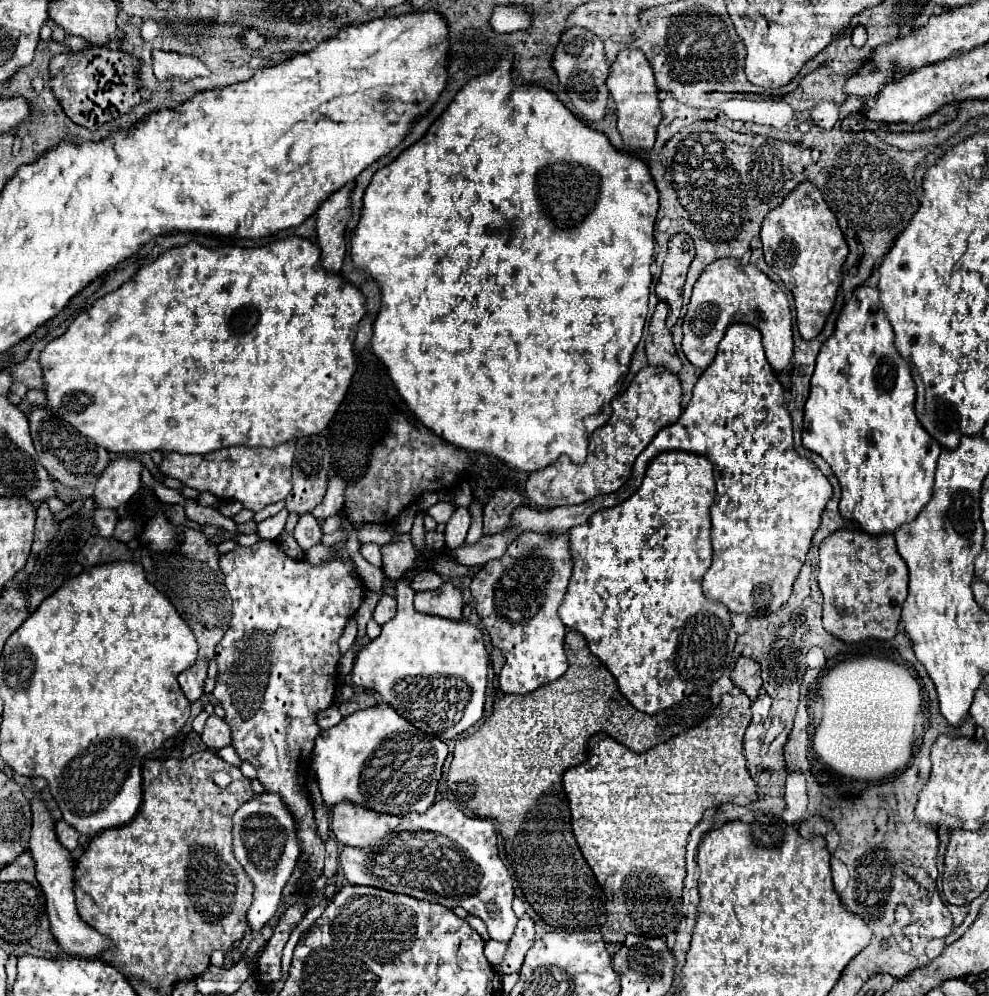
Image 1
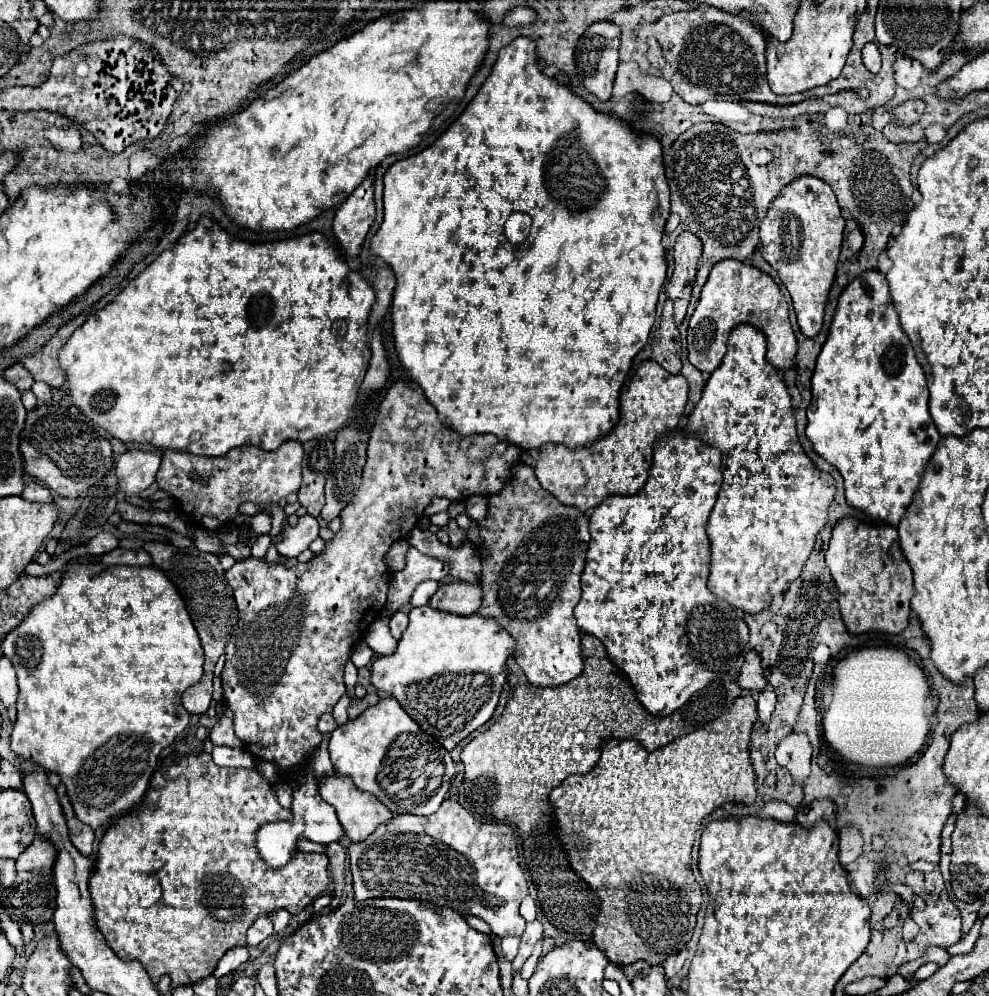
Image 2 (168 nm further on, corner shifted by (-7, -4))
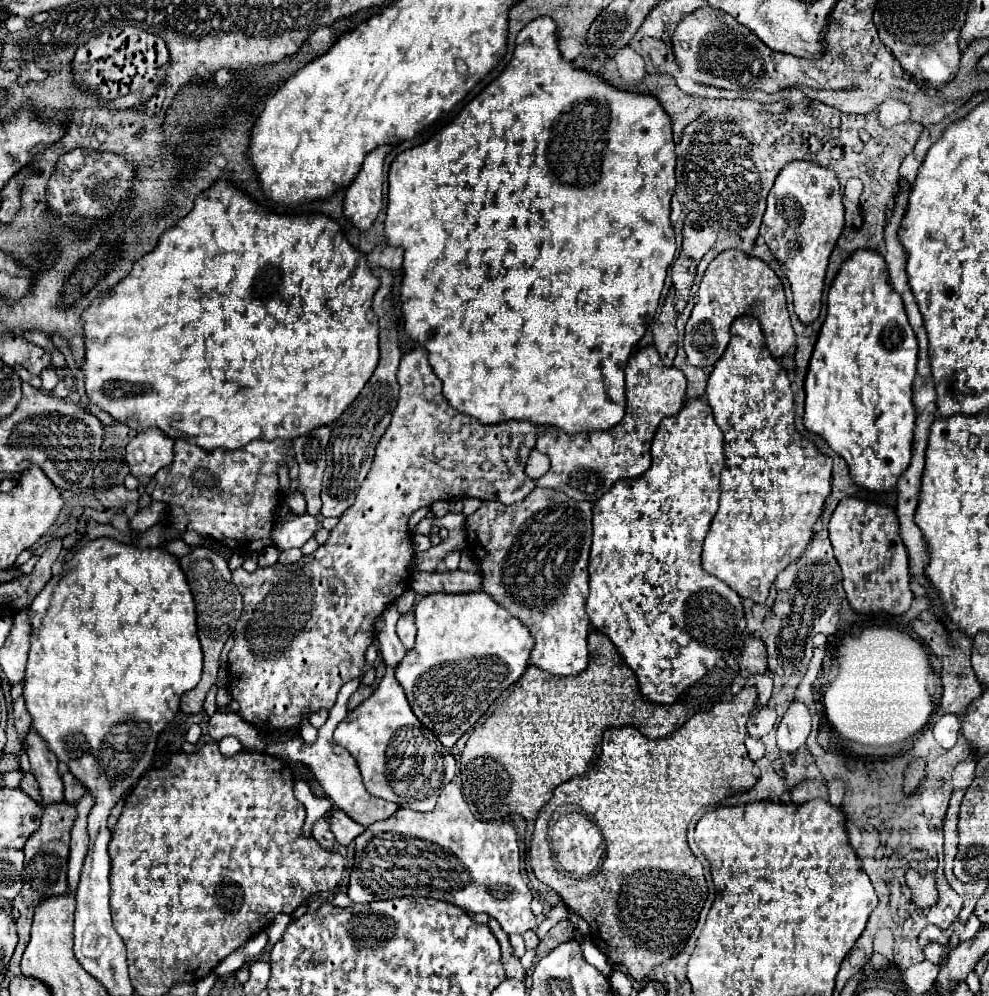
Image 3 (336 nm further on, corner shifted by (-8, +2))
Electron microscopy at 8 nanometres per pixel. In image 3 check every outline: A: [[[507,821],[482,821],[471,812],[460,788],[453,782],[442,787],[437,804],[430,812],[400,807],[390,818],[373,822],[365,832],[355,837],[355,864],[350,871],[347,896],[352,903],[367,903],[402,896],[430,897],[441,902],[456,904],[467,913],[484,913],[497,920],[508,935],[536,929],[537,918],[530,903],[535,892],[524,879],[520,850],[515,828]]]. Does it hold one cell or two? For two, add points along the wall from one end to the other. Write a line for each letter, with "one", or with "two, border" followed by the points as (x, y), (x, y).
A: one

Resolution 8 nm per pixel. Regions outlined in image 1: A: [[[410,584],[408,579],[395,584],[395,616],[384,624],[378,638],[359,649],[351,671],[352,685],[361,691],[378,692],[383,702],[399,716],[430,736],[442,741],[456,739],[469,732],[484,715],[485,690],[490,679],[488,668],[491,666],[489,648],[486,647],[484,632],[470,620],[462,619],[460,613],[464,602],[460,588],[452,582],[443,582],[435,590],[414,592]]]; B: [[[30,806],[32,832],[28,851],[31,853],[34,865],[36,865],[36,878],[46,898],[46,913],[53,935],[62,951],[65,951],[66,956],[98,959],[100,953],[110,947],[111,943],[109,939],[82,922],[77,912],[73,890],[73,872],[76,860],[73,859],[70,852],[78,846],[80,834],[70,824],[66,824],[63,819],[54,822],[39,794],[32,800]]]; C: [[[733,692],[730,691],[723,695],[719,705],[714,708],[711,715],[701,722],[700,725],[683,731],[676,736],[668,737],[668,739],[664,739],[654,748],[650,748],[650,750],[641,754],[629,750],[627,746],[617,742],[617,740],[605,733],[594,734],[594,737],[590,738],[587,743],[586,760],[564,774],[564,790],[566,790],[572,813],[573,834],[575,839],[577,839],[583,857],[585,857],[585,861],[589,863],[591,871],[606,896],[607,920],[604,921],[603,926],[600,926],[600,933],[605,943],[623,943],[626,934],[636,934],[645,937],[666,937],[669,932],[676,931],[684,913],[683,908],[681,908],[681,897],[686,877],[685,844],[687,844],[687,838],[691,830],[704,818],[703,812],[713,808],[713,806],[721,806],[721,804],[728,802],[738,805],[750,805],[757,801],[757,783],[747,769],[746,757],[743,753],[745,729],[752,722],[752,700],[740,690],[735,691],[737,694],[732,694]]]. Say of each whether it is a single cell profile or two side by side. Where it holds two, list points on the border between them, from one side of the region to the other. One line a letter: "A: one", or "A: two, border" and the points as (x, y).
A: two, border (416, 592), (413, 596), (413, 606), (418, 611), (439, 615), (446, 619), (461, 619)
B: two, border (54, 822), (53, 829), (56, 839), (69, 852)
C: one

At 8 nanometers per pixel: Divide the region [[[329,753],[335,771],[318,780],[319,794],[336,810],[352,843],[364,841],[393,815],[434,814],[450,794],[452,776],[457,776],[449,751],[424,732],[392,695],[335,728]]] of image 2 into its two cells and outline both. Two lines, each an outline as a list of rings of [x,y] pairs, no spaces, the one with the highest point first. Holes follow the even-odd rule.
[[[392,695],[335,728],[329,753],[335,773],[352,778],[358,790],[376,796],[393,815],[434,814],[450,794],[452,776],[457,776],[449,751],[424,732]]]
[[[333,771],[321,777],[318,783],[320,796],[336,810],[340,825],[344,827],[346,836],[352,843],[364,841],[378,826],[385,825],[387,820],[393,818],[393,814],[388,810],[388,807],[382,804],[376,796],[358,790],[349,776]]]

